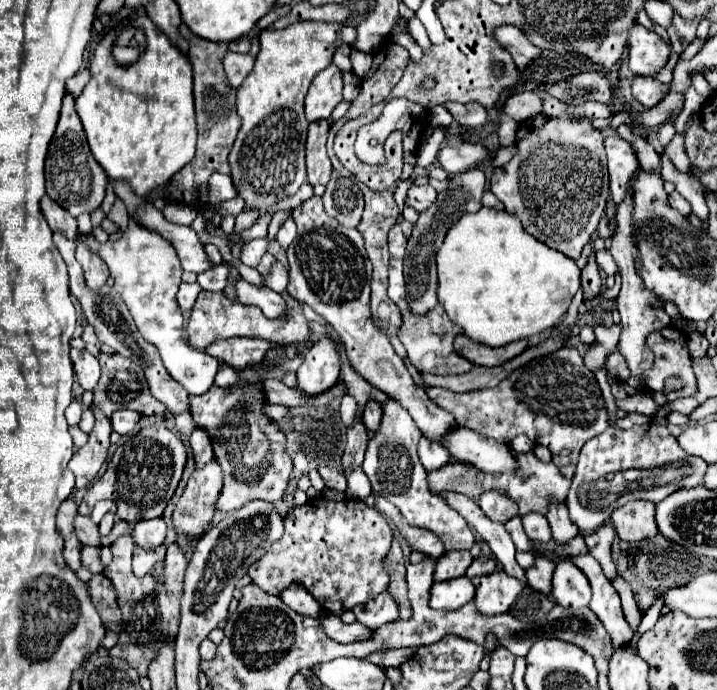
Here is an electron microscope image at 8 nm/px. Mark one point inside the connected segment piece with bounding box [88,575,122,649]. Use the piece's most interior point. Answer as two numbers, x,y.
101,591

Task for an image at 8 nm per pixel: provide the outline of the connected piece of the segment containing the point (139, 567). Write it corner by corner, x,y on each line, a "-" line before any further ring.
160,545
160,547
158,547
156,551
152,551
152,553
148,553
148,551
144,551
144,549
134,549
134,565
132,565
134,575
136,575
136,577
144,577
144,575
152,569
152,565
154,565
156,561
164,559
164,555
166,555
166,547
164,547
164,545

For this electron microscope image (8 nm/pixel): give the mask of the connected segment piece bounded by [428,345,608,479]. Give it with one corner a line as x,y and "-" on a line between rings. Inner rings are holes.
568,345
512,371
494,389
454,393
442,387
432,387
428,389
428,395
436,405
452,413
458,425
484,437
492,437
498,443
510,443
516,435
524,433
532,443
548,447
552,463
566,479
574,477
584,443
608,427
608,413
598,381
584,365
580,353

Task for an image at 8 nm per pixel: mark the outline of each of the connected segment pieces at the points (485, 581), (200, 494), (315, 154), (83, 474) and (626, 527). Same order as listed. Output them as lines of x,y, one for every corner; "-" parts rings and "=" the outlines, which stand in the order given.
498,569
490,575
474,577
472,583
476,587
474,603
480,609
480,613
484,613
484,615
508,613
508,609
512,607
512,603
524,589
522,581
510,577
502,569
=
216,459
196,469
174,509
172,523
178,537
198,541
210,527
216,511
216,501
222,491
222,467
=
320,119
316,123
310,123
308,127
308,141
306,141
306,173
310,185
326,185
330,181
332,163
326,153
326,135
328,135
330,123
326,119
=
92,405
90,409
96,417
94,429
88,435
86,447
78,449
68,465
70,471
76,475
76,489
84,489
96,479
100,467
108,457
108,447
110,447
110,433
112,433
110,419
96,405
=
630,501
612,513
612,525
616,527
622,541
640,543
658,535
654,511
656,503
652,501

